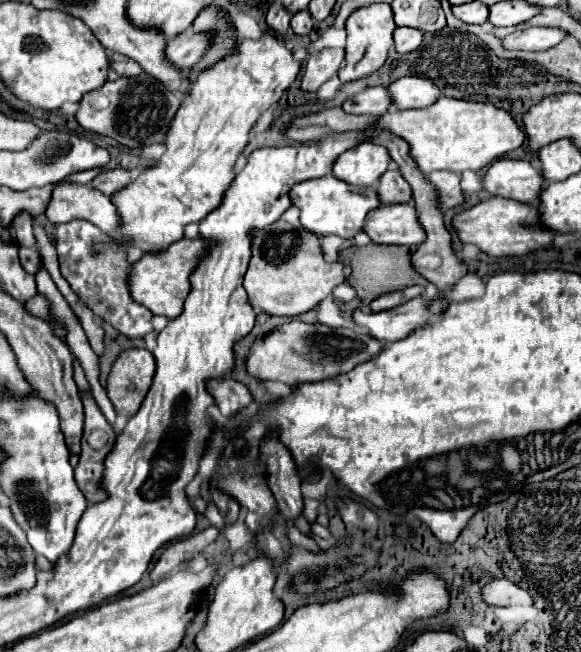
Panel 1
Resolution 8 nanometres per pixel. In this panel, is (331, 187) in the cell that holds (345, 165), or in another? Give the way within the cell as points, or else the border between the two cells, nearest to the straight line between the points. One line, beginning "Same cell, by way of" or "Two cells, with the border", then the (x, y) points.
Two cells, with the border (332, 173), (336, 178), (338, 178), (338, 180), (341, 180), (342, 182), (351, 185), (351, 187), (354, 189)

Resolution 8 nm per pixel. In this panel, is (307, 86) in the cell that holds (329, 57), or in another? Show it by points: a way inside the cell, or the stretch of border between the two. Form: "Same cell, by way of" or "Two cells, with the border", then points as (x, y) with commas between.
Same cell, by way of (326, 71)

